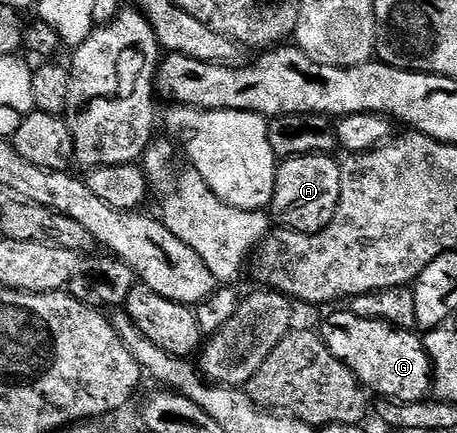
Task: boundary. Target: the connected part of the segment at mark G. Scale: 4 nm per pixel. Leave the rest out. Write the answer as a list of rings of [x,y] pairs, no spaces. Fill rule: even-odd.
[[[343,311],[328,315],[321,336],[337,359],[349,366],[355,378],[372,394],[380,393],[380,398],[405,403],[425,401],[432,396],[431,357],[418,332],[402,329],[388,321],[361,319],[361,315]]]

